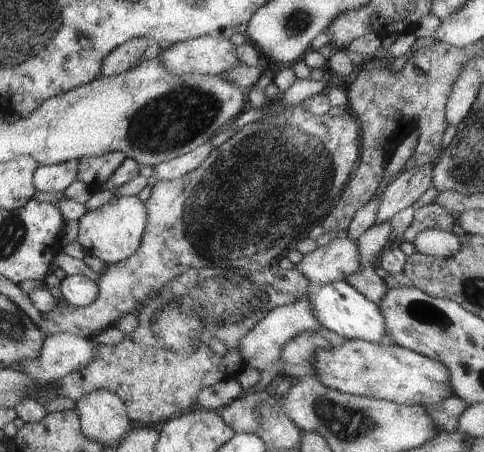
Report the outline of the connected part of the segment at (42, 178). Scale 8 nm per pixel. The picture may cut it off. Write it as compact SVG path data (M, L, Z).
M72 159L53 165L39 165L34 171L33 183L44 192L63 192L77 180L79 160Z

